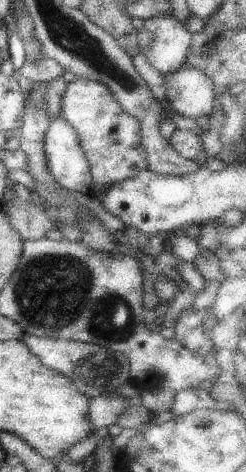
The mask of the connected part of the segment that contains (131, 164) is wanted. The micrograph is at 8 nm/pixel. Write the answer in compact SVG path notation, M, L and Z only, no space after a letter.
M88 79L69 83L61 100L61 116L79 136L95 191L107 190L109 186L134 178L148 169L139 122L123 110L105 84Z

